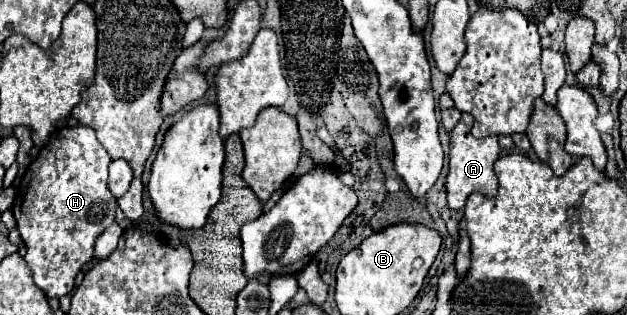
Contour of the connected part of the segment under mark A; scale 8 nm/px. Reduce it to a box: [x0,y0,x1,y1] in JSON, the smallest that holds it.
[446,114,500,210]

